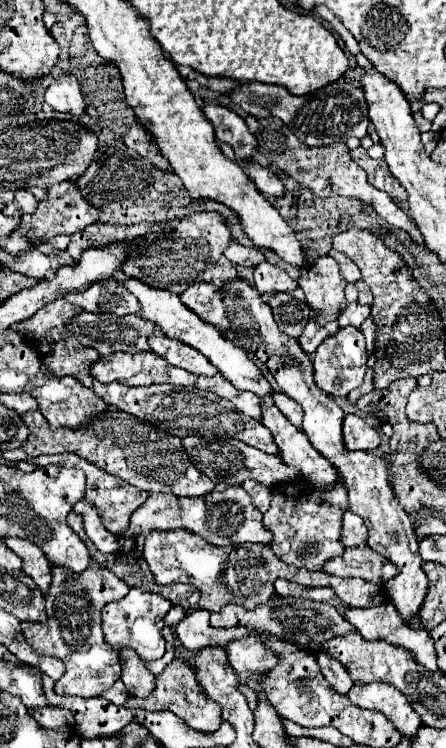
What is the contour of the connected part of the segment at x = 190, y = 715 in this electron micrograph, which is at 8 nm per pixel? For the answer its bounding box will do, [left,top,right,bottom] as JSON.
[125,658,223,732]

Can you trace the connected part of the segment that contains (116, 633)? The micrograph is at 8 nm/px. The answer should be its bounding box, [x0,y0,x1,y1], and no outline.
[103,588,171,660]

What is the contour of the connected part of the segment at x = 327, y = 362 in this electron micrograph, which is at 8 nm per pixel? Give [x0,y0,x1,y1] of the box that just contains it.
[313,326,367,398]

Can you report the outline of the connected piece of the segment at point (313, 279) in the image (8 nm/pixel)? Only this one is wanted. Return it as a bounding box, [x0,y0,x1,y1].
[297,256,347,326]

